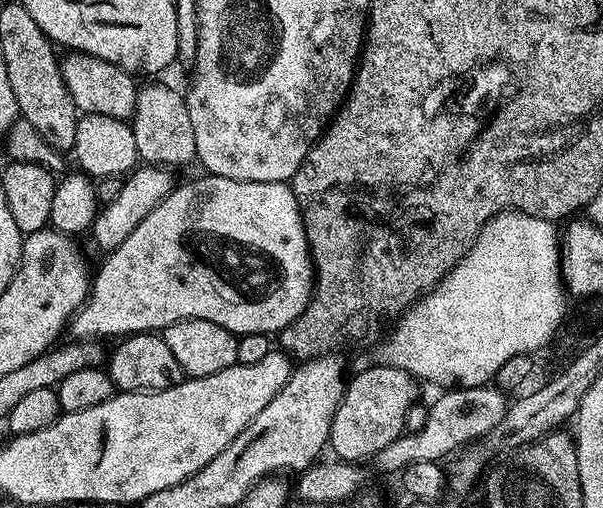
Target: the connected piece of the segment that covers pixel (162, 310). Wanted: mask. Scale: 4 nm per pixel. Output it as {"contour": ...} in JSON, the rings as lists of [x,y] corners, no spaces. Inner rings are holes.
{"contour":[[[211,178],[208,181],[200,196],[191,192],[191,188],[187,184],[181,188],[179,186],[172,187],[167,197],[127,235],[125,242],[118,244],[108,255],[111,257],[104,262],[103,269],[98,275],[94,275],[86,304],[75,313],[69,325],[69,332],[75,335],[72,337],[83,342],[91,342],[99,338],[95,336],[119,335],[119,338],[123,338],[128,334],[147,334],[152,330],[162,330],[168,324],[175,324],[179,320],[208,320],[225,330],[234,332],[236,337],[248,336],[249,334],[266,336],[282,332],[303,313],[305,306],[311,301],[313,252],[307,243],[307,227],[303,224],[303,213],[300,212],[299,203],[291,193],[290,187],[283,182],[266,184],[252,180],[225,180],[222,178]]]}

